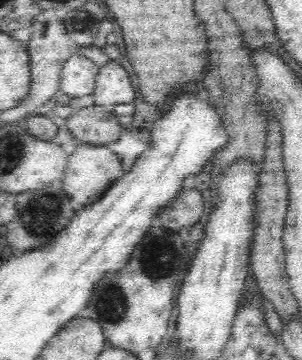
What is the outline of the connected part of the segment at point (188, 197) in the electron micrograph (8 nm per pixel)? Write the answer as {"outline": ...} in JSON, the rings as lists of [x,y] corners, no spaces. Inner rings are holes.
{"outline":[[[183,186],[180,192],[170,200],[169,205],[159,210],[157,217],[164,228],[174,230],[178,233],[179,228],[194,226],[203,212],[207,211],[200,191]]]}

